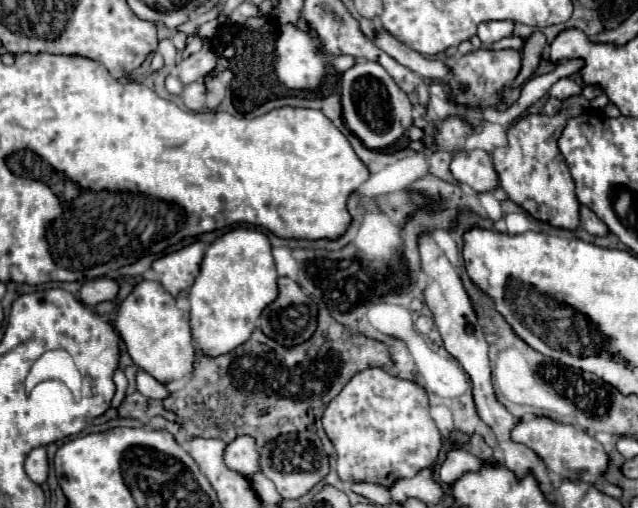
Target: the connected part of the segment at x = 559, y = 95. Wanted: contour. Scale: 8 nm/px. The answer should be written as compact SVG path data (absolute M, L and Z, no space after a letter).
M565 77L553 84L550 90L550 95L552 97L564 101L573 95L578 95L581 93L582 87L575 81Z

